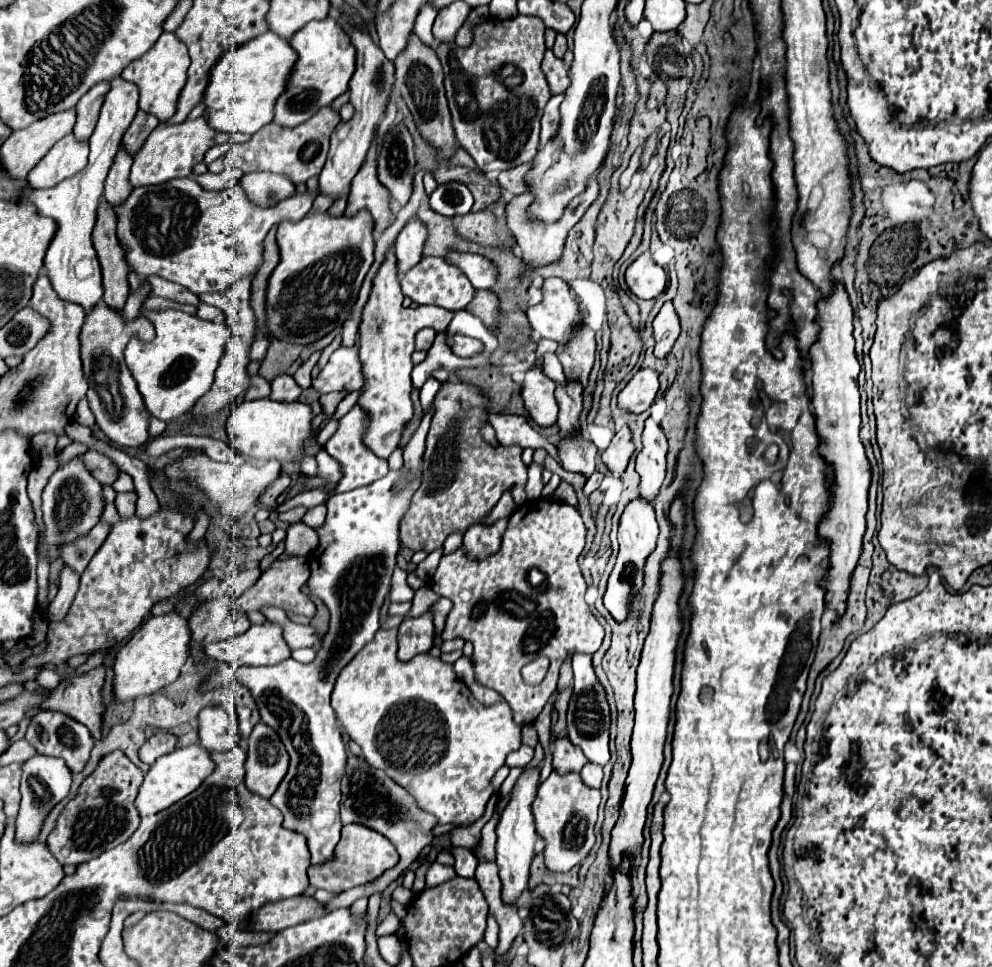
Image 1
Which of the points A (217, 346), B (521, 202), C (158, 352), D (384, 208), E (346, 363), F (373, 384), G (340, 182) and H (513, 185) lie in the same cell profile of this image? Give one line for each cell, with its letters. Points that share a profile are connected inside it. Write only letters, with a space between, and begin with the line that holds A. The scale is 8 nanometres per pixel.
A C
B
D
E
F
G
H

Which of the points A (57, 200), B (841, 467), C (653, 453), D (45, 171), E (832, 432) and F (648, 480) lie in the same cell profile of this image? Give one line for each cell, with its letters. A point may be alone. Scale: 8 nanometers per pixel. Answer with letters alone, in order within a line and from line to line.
A
B E
C F
D

